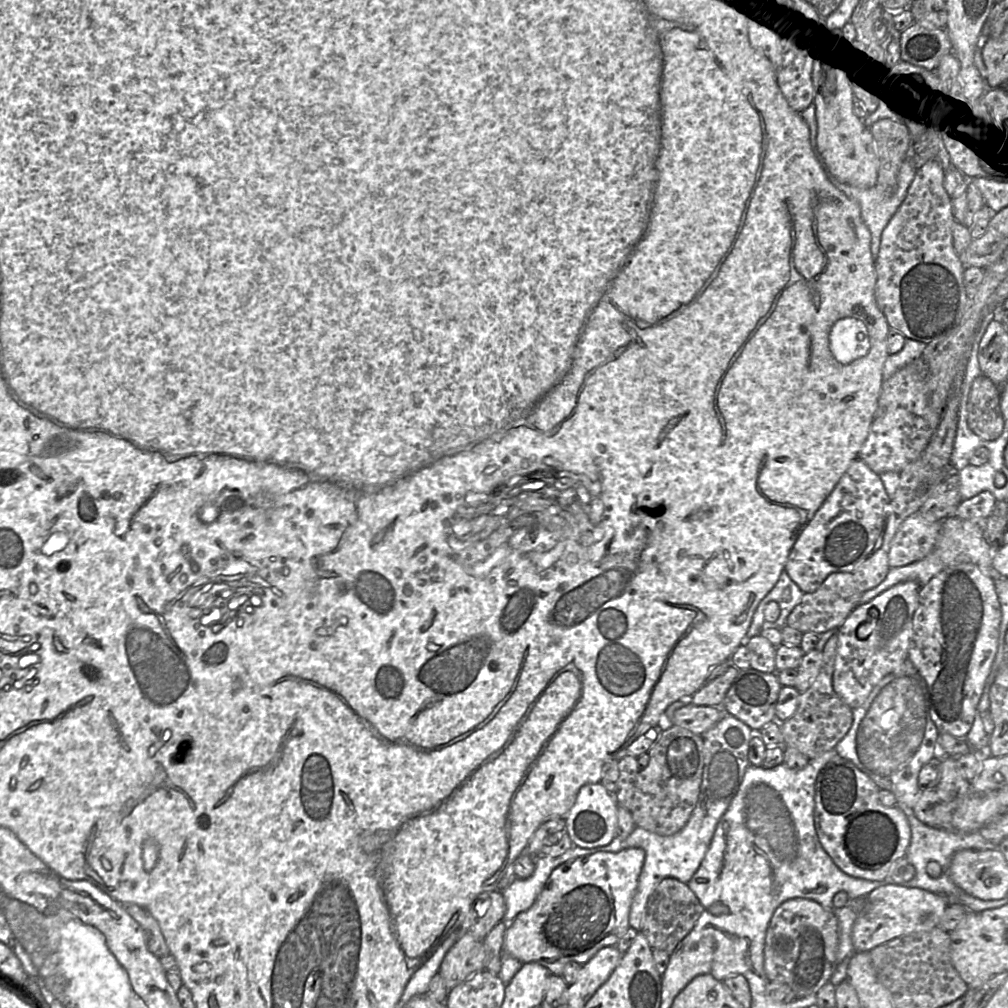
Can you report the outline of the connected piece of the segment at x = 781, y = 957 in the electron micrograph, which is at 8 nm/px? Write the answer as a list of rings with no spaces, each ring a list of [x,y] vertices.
[[[806,898],[784,901],[773,913],[764,944],[764,971],[769,982],[788,984],[796,998],[817,994],[837,967],[839,924],[834,909],[827,911]]]

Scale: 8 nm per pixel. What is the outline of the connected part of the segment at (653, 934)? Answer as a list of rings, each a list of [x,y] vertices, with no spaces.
[[[664,878],[650,895],[641,932],[645,935],[652,949],[659,949],[671,955],[676,946],[693,929],[702,913],[702,905],[686,883],[676,878]]]

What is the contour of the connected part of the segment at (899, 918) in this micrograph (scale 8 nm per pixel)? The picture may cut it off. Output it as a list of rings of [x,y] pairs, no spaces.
[[[885,882],[865,897],[865,904],[853,924],[855,952],[871,951],[892,939],[937,927],[949,905],[944,895],[920,888]]]

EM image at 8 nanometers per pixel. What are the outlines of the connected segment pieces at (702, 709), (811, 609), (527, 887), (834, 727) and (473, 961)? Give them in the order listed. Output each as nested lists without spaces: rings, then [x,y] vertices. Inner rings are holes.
[[[689,703],[674,712],[670,723],[702,735],[714,727],[723,716],[724,711],[721,707],[697,706]]]
[[[831,573],[815,592],[804,593],[801,602],[789,614],[787,625],[802,633],[823,634],[829,630],[838,629],[859,605],[862,595],[863,592],[859,589],[853,573]]]
[[[573,846],[557,857],[535,857],[534,873],[526,879],[516,878],[502,891],[506,902],[506,912],[502,921],[508,927],[508,923],[512,923],[519,913],[528,910],[535,903],[547,879],[557,866],[581,856],[591,855],[594,851],[597,851],[596,848]]]
[[[835,633],[822,650],[822,666],[814,683],[799,696],[799,704],[792,717],[780,723],[782,745],[796,748],[808,759],[834,749],[846,735],[853,722],[853,710],[846,705],[833,688],[833,673],[838,636]]]
[[[462,936],[448,950],[438,973],[449,991],[475,973],[485,970],[486,952],[483,941],[472,936]]]

